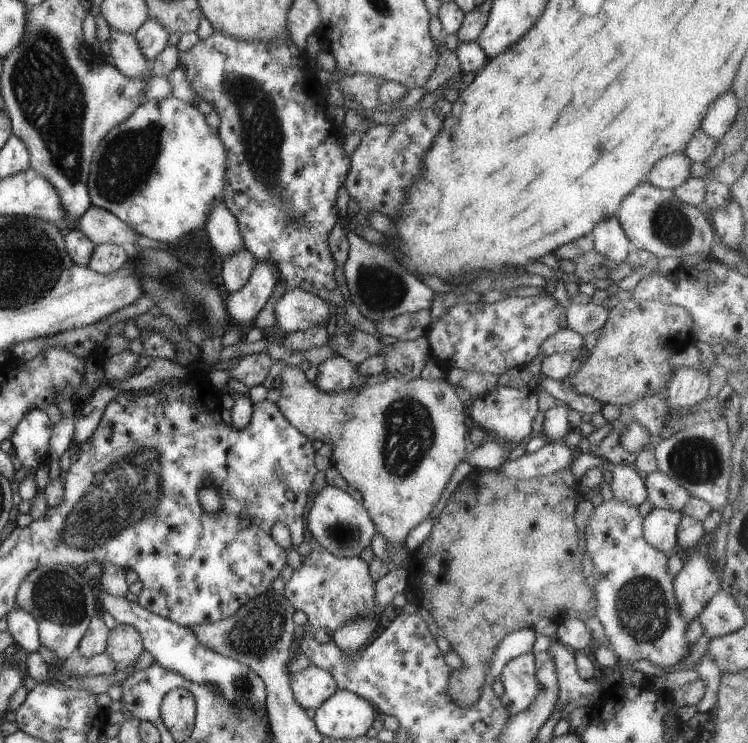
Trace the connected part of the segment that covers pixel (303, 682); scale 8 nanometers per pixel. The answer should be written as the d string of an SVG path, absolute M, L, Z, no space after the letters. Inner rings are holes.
M309 665L301 672L290 675L290 685L296 703L304 710L316 711L339 690L332 674L315 665Z

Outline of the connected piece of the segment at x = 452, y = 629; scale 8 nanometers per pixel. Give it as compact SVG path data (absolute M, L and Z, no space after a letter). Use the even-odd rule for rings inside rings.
M570 466L564 467L556 473L532 479L504 477L499 470L495 469L474 469L458 484L456 490L452 492L446 508L436 518L432 532L425 543L414 552L411 552L406 567L409 577L408 589L413 594L418 605L432 615L432 618L439 627L439 631L448 639L452 650L456 651L456 654L462 659L462 668L460 670L452 670L449 675L447 696L451 698L452 703L464 709L477 704L477 701L481 698L481 690L485 686L485 677L487 669L491 664L491 659L498 649L500 642L503 642L503 639L508 634L521 629L532 628L534 623L542 618L547 618L556 624L560 624L567 619L580 619L584 621L594 613L596 601L593 596L592 587L590 586L591 580L586 581L583 576L583 555L579 550L579 530L575 524L575 514L578 504L582 499L584 499L584 496L581 492L581 486L572 474Z

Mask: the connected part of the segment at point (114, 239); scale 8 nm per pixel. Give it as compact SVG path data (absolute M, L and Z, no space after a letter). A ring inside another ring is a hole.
M91 205L77 221L79 229L95 246L101 243L114 245L138 243L138 235L112 212Z

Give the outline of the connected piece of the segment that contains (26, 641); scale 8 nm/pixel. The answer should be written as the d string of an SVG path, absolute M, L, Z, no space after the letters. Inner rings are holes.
M16 607L7 614L8 633L12 635L15 643L24 651L31 653L38 651L41 645L39 640L39 625L36 618Z

